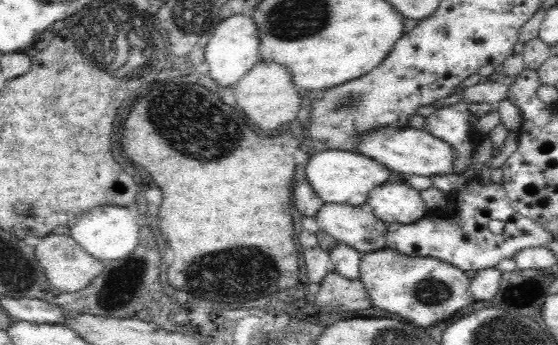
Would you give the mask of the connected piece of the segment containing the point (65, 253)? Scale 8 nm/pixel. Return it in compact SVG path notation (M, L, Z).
M50 234L35 248L46 277L60 292L82 290L103 272L104 262L90 256L71 237Z

